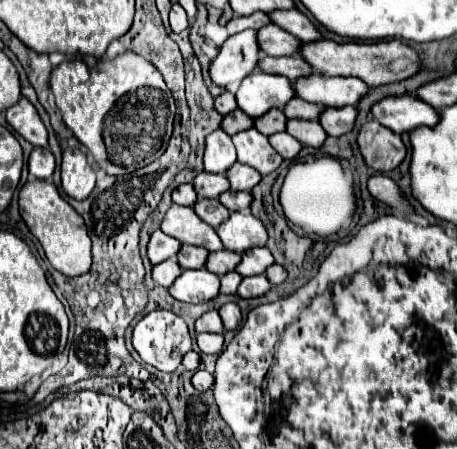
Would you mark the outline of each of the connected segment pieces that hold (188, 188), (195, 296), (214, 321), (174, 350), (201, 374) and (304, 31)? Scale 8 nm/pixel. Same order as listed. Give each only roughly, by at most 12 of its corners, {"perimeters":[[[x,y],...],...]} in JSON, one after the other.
{"perimeters":[[[192,183],[180,185],[172,193],[178,205],[194,205],[198,199]],[[184,271],[170,287],[178,301],[204,303],[218,295],[220,277]],[[218,309],[196,321],[196,333],[226,333]],[[172,311],[144,315],[132,345],[148,365],[172,373],[192,349]],[[198,369],[192,385],[198,391],[208,391],[214,383],[208,371]],[[296,9],[274,11],[274,25],[306,43],[324,39]]]}

